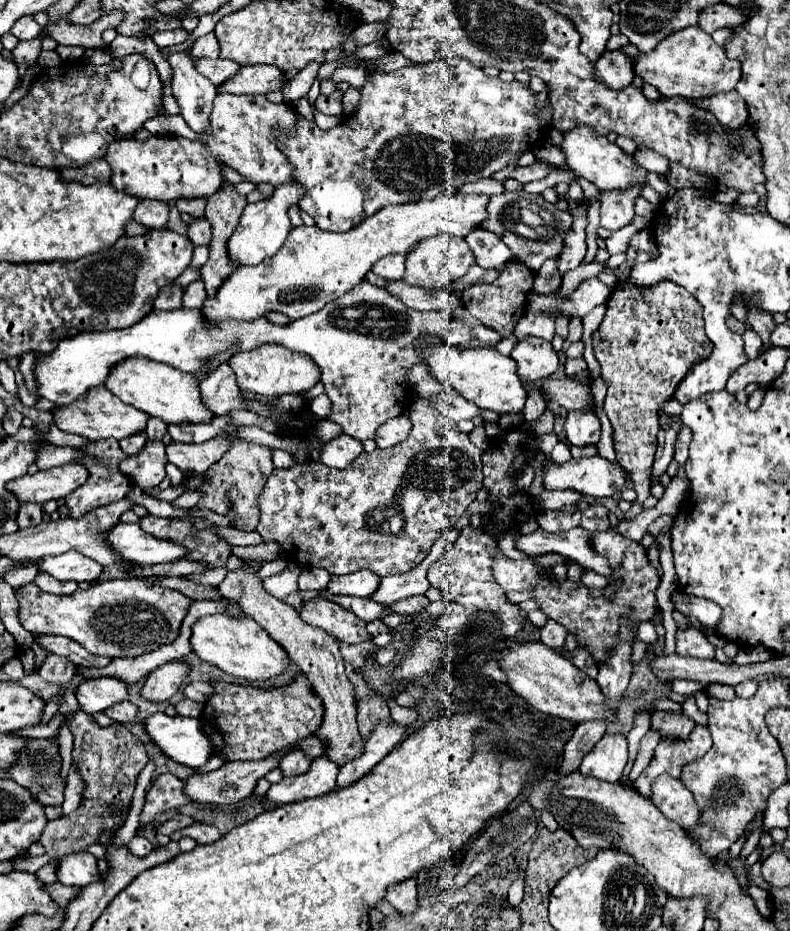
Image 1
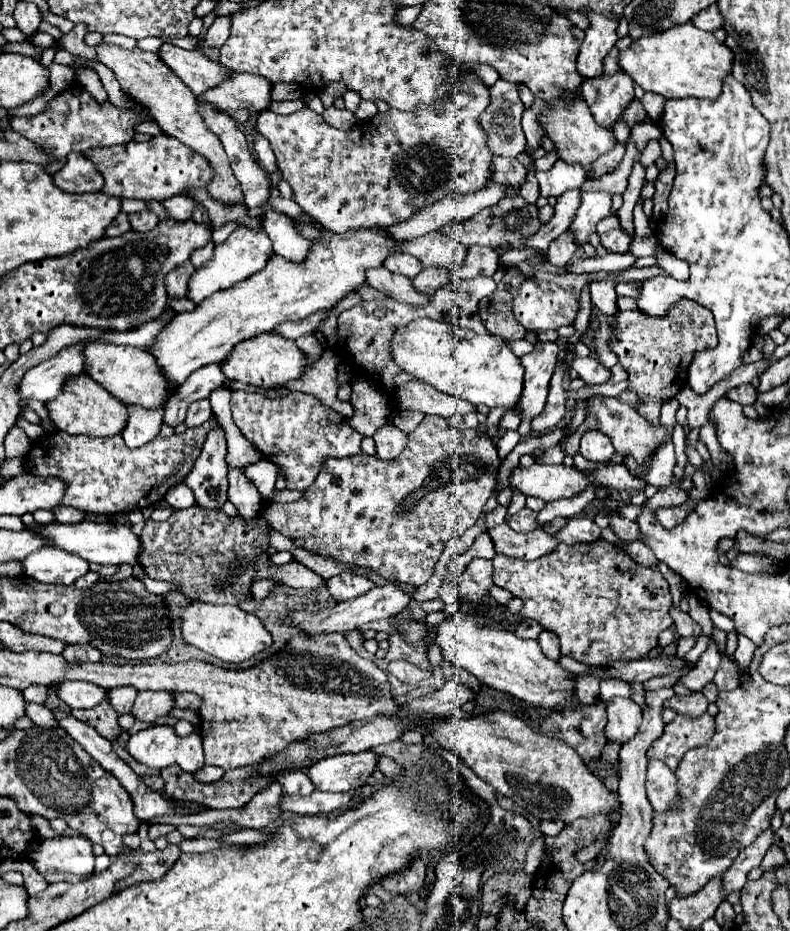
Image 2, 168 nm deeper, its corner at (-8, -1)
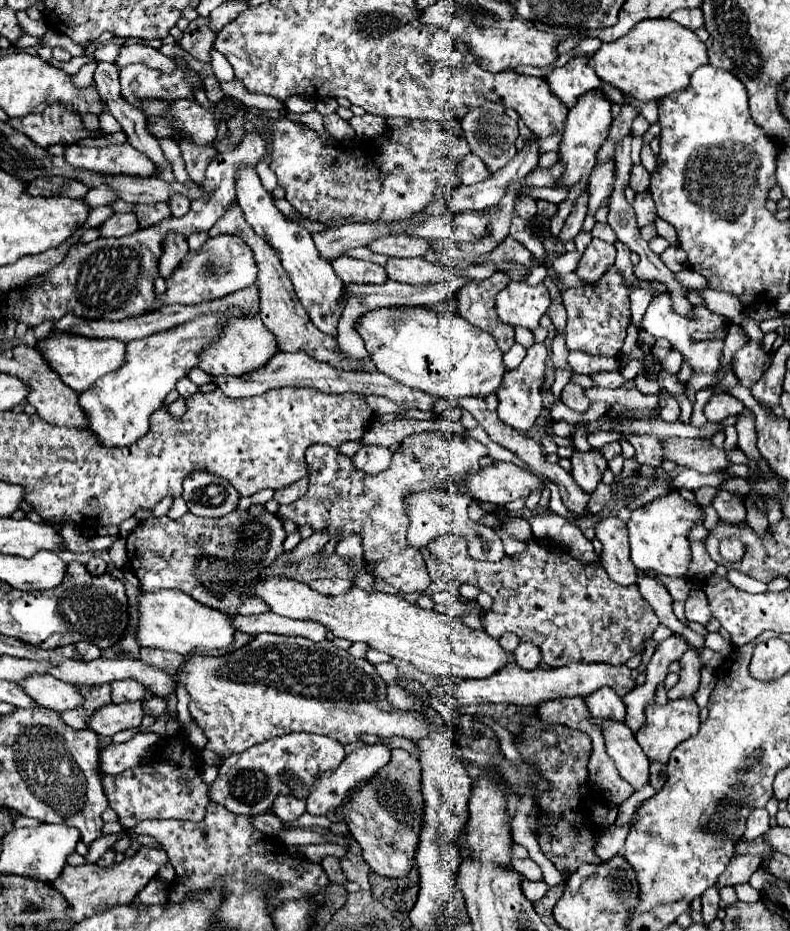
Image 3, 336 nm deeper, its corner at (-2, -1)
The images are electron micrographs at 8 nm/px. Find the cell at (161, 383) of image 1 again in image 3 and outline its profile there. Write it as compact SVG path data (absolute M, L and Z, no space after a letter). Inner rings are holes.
M49 334L37 340L35 350L43 354L43 360L59 374L63 384L73 388L75 392L89 390L93 382L109 372L115 372L125 362L125 344L117 340L91 340L79 334Z

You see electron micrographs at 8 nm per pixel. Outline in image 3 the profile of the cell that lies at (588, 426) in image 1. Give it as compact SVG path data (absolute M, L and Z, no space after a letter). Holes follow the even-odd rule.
M591 450L591 452L573 452L571 456L571 476L581 490L591 494L595 486L601 482L601 476L607 468L607 460Z

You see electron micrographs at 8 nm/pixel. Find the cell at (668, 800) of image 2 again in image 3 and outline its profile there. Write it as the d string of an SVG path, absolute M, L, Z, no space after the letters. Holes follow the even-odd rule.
M597 722L605 734L607 754L613 758L617 772L635 790L649 782L649 758L637 744L633 732L623 722Z

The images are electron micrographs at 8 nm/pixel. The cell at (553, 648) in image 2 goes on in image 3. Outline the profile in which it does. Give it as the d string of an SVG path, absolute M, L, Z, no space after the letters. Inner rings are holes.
M519 644L517 650L513 652L513 658L517 658L515 664L519 664L523 670L533 670L541 660L541 652L533 644Z

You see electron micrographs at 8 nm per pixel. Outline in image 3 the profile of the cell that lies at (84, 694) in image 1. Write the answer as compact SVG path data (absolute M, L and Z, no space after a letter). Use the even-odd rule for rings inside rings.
M31 674L25 682L19 682L19 686L43 708L63 712L81 704L79 690L53 678L51 674Z

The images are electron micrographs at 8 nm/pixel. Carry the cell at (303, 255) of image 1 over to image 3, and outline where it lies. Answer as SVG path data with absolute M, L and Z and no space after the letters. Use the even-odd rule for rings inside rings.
M229 310L227 314L197 316L191 322L145 336L127 344L125 364L113 374L99 378L89 390L79 394L79 406L87 416L87 430L103 442L103 446L129 446L149 430L149 418L155 410L163 406L165 396L175 390L175 382L199 364L199 352L219 336L221 326L227 318L241 316L239 310Z

